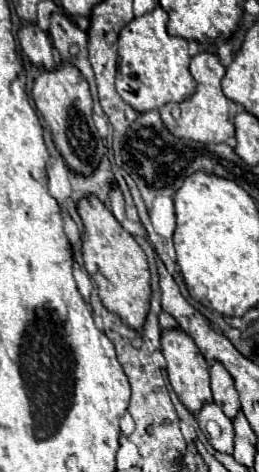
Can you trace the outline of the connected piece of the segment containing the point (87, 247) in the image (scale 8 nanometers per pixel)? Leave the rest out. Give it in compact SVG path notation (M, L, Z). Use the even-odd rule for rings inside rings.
M95 196L83 198L79 202L79 214L85 224L83 234L83 260L91 280L99 288L99 298L103 306L117 314L133 330L141 330L149 314L151 300L151 276L147 266L147 256L135 238L113 218L111 210Z

